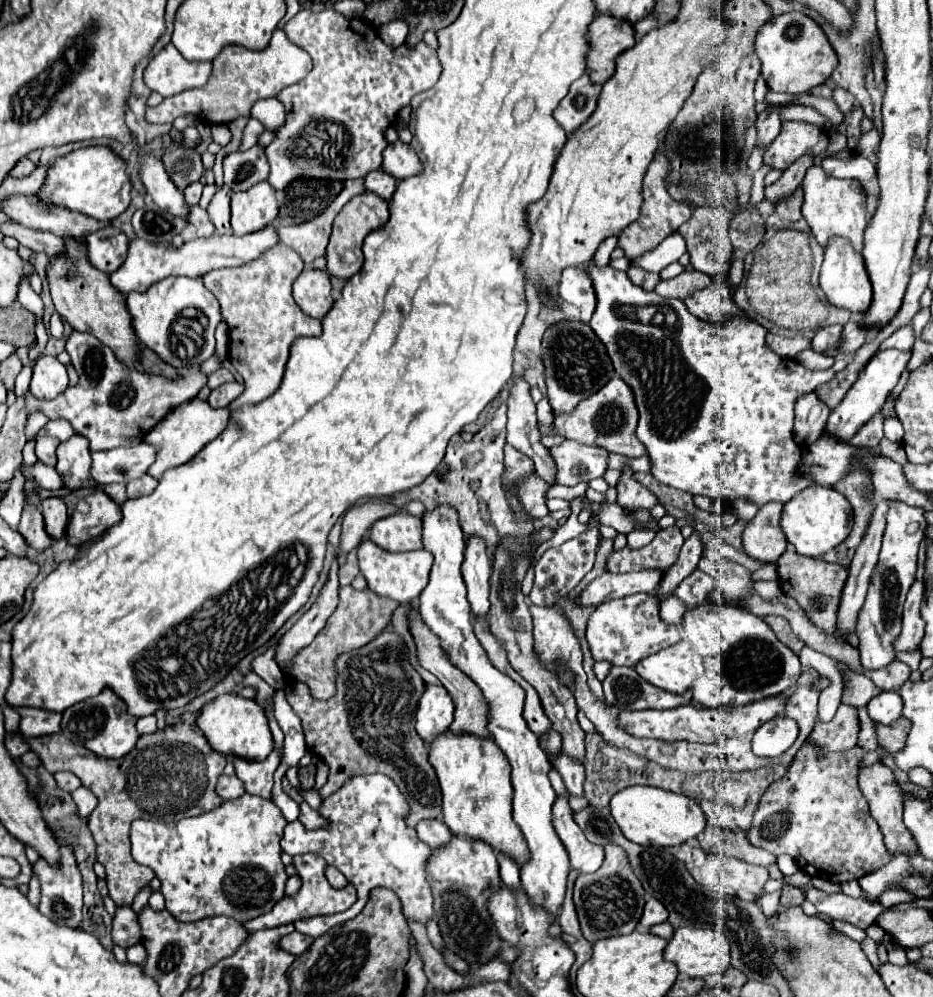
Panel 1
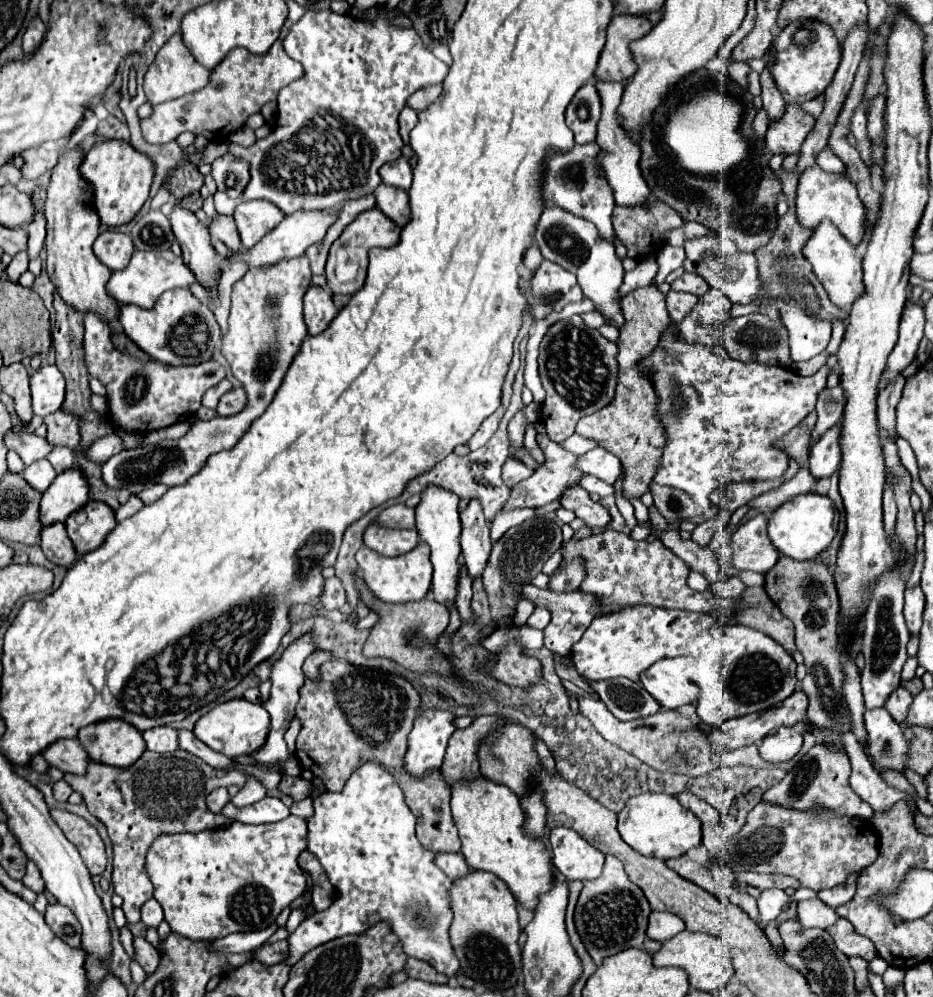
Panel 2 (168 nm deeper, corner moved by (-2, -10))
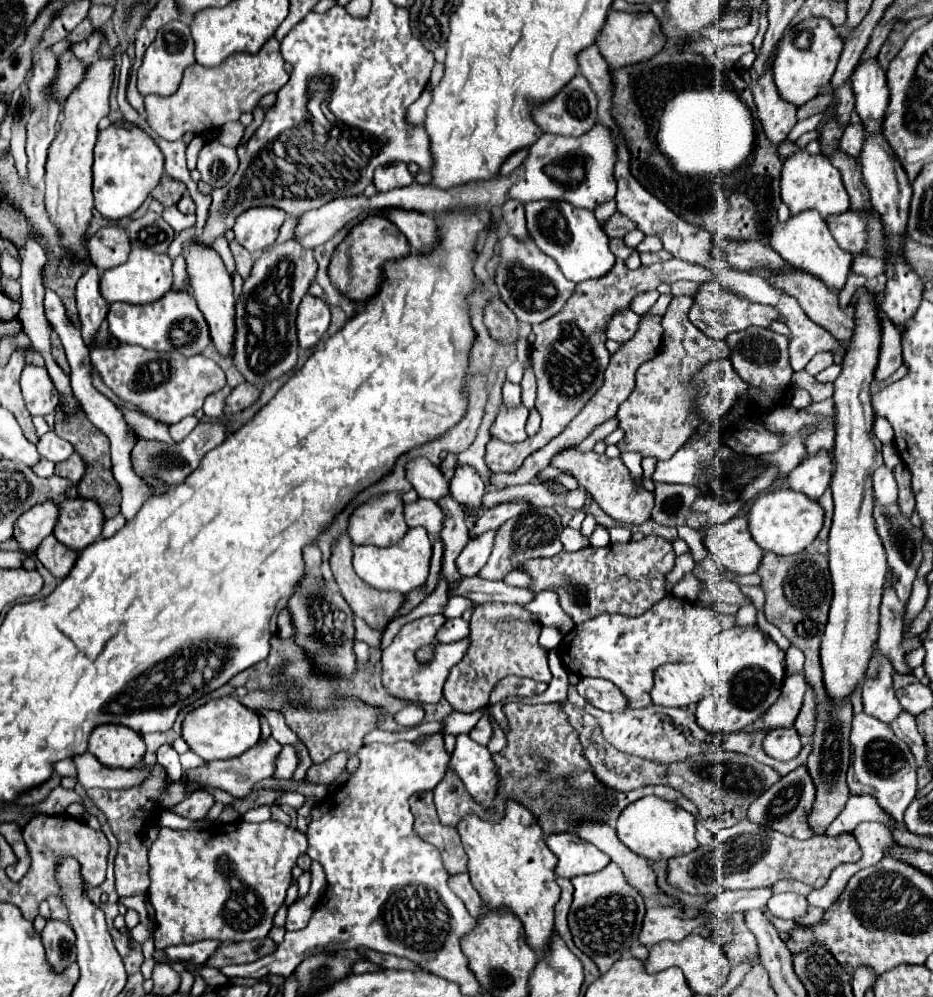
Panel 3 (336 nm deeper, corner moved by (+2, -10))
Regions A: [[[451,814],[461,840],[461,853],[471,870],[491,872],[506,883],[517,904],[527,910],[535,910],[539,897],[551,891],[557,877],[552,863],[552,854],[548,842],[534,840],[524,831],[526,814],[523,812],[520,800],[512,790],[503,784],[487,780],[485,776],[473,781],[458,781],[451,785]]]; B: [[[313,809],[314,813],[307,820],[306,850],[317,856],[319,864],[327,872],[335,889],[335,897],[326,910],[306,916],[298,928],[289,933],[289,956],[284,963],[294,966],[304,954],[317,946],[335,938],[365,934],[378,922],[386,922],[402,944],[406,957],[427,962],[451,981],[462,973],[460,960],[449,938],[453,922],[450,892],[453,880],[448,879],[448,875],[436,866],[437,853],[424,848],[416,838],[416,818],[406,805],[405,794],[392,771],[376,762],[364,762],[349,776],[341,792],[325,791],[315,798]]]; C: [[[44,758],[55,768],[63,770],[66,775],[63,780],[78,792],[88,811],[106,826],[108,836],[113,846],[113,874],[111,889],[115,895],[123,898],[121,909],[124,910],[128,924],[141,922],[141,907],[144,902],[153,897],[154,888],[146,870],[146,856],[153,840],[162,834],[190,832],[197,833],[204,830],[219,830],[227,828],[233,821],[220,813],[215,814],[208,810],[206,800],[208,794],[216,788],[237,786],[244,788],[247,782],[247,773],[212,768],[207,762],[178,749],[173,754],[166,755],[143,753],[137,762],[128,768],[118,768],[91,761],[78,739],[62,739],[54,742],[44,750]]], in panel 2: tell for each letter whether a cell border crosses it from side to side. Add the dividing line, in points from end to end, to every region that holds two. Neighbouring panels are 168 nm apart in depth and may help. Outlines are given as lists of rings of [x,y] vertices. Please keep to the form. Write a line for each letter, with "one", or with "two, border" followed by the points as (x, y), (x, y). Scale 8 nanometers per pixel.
A: one
B: one
C: two, border (91, 761), (83, 775), (66, 773)

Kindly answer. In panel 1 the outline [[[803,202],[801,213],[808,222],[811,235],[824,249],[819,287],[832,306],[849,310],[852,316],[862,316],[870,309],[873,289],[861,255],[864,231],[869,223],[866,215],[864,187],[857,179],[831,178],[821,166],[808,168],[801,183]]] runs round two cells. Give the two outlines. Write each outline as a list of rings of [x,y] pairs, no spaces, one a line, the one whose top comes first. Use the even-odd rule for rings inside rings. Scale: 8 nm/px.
[[[813,165],[808,168],[801,188],[804,190],[801,213],[818,244],[825,248],[831,238],[841,237],[849,241],[855,253],[861,254],[864,248],[864,231],[869,223],[863,185],[857,179],[831,178],[821,166]]]
[[[834,237],[824,249],[824,261],[820,272],[819,287],[832,306],[849,310],[852,316],[862,316],[870,309],[873,289],[868,271],[861,254],[855,253],[852,245],[845,238]]]

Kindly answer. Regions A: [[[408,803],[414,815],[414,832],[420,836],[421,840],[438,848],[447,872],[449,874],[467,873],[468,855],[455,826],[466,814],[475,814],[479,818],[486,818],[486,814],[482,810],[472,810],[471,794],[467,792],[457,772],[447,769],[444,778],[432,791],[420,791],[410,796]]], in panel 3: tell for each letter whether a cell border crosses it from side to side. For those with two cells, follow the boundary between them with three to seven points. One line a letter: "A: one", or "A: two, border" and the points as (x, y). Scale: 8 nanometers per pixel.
A: two, border (432, 791), (432, 801), (436, 815), (442, 823), (454, 827)

